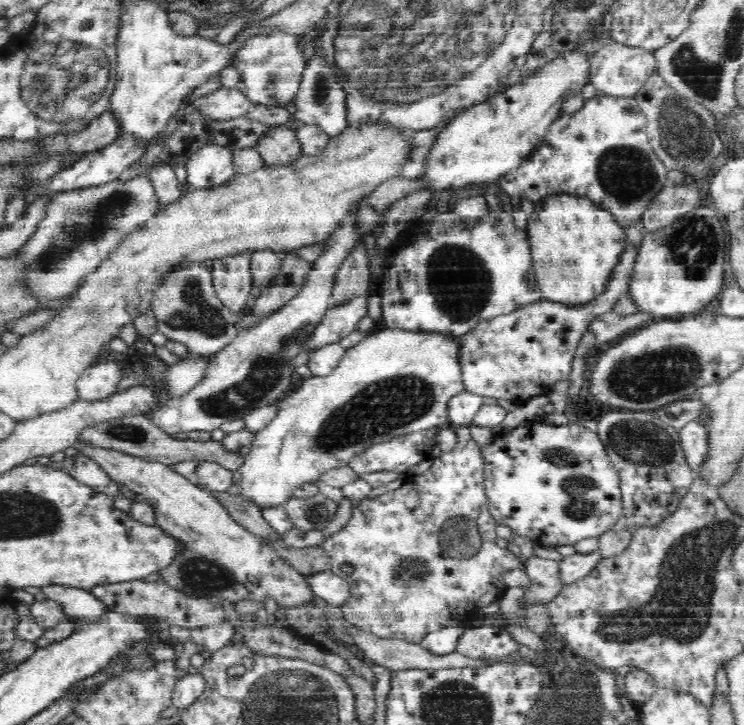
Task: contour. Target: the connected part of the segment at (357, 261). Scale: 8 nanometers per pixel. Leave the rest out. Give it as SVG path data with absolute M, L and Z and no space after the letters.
M362 242L348 252L334 275L330 306L341 305L347 299L368 293L370 285L369 256Z

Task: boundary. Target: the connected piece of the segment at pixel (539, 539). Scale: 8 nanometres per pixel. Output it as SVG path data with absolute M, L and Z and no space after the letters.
M522 421L512 430L497 433L490 446L484 446L481 452L485 460L486 496L489 496L493 519L497 524L510 526L514 533L532 540L534 545L573 545L583 538L600 537L624 516L621 478L598 434L584 426L575 423L557 426L541 421Z

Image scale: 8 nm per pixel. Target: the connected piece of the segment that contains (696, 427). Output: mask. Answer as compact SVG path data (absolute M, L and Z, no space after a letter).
M699 420L688 422L679 432L682 449L690 469L694 472L700 470L708 452L708 428Z

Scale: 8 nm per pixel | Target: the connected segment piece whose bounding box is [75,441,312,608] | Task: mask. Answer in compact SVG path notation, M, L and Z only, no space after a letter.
M80 441L77 442L75 448L81 455L97 463L132 497L144 498L150 507L158 508L155 514L158 528L162 529L166 536L170 536L171 540L181 544L174 563L160 570L164 578L163 584L170 585L170 588L178 592L186 593L186 596L209 598L209 604L222 606L226 602L237 604L238 600L264 600L264 596L268 594L276 598L280 606L286 606L286 608L294 608L294 606L300 606L302 602L312 600L310 580L306 576L290 568L290 564L286 563L280 552L274 550L264 538L248 532L244 526L238 524L228 509L222 507L222 504L213 495L210 495L210 492L198 485L190 484L172 467L160 462L143 460L132 454L123 454L118 450L83 444Z

